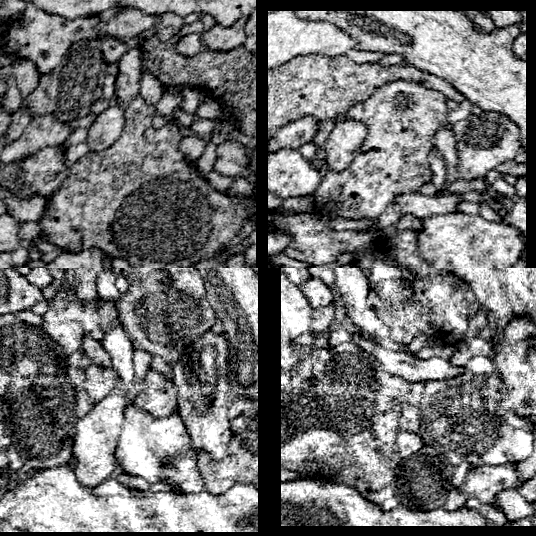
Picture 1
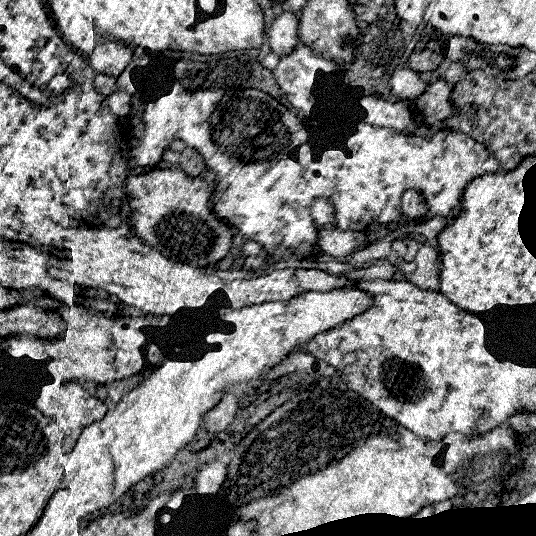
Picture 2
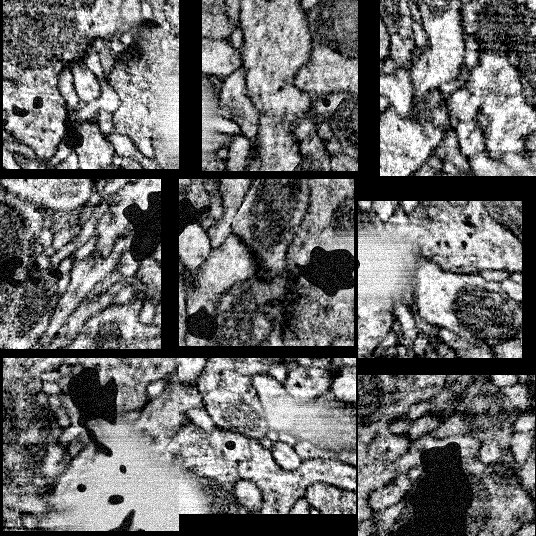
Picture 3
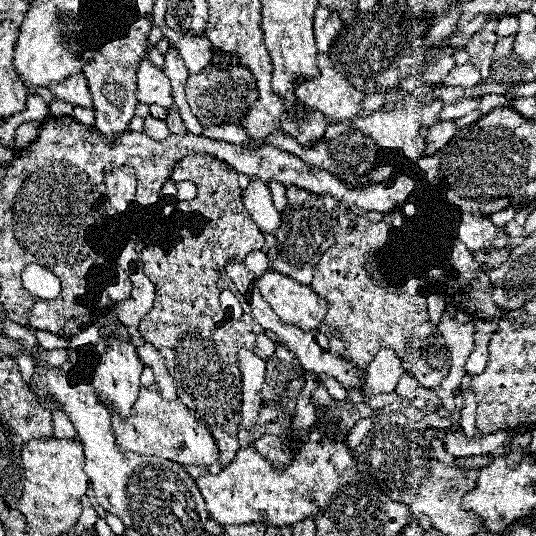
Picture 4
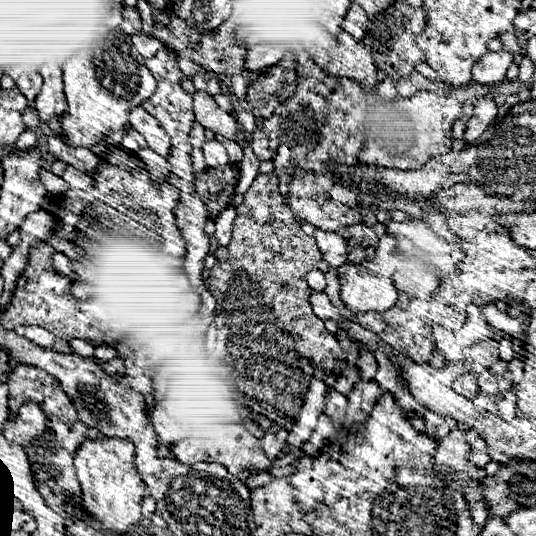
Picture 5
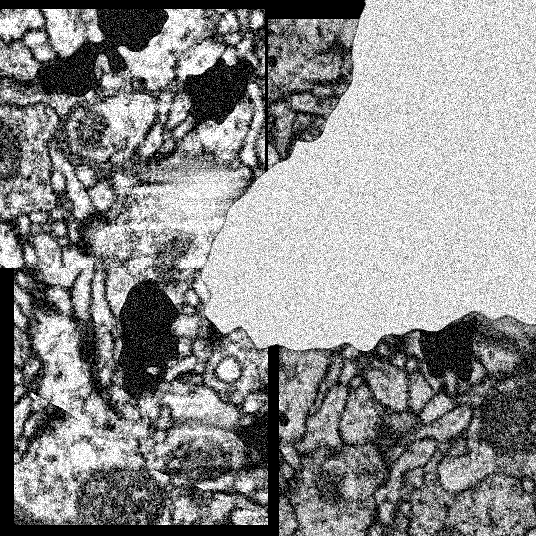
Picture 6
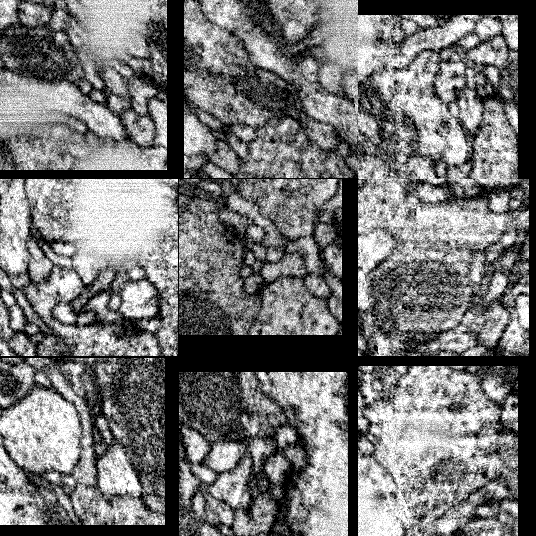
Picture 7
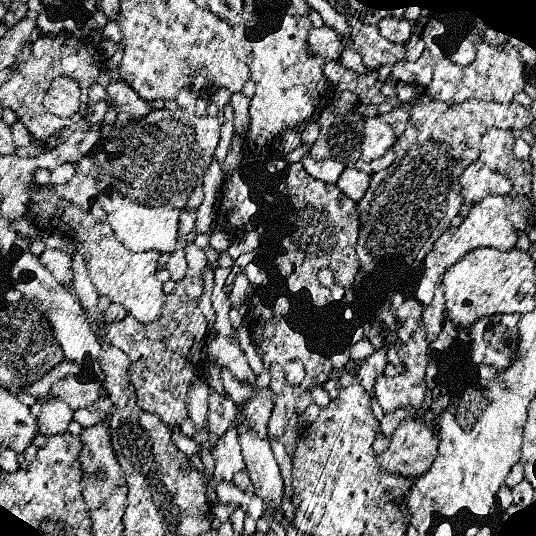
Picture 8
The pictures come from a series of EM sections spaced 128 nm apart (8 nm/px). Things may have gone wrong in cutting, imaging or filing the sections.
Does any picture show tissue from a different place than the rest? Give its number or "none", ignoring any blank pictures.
2

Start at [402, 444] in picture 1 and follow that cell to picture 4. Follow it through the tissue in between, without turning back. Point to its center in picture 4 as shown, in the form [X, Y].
[383, 374]

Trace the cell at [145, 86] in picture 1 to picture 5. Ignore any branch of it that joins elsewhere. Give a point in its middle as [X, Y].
[224, 224]

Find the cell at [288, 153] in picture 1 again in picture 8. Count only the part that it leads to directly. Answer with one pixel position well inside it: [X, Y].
[477, 181]

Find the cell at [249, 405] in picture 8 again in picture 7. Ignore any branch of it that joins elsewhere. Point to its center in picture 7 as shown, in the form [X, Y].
[158, 163]

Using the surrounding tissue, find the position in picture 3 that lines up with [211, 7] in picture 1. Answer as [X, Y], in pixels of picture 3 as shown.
[218, 215]

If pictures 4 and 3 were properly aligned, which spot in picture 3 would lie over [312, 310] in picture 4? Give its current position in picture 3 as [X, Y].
[279, 270]

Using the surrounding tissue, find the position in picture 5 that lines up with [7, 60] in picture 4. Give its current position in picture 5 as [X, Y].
[60, 82]

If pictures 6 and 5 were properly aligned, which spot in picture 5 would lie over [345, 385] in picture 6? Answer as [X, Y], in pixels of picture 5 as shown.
[139, 145]

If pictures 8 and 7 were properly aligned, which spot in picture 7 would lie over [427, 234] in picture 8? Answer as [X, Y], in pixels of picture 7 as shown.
[119, 421]

